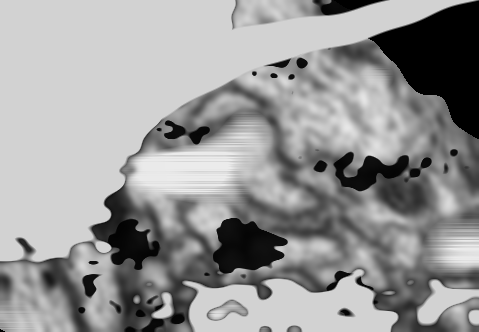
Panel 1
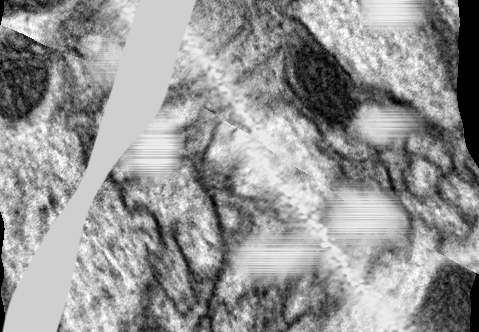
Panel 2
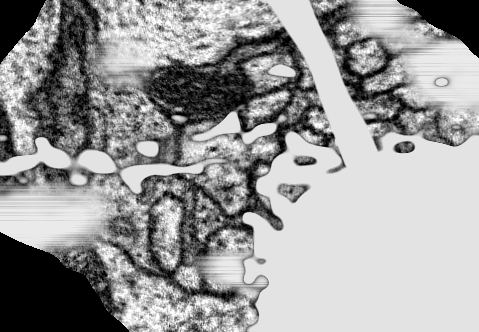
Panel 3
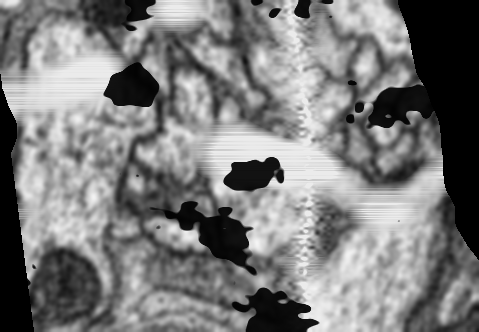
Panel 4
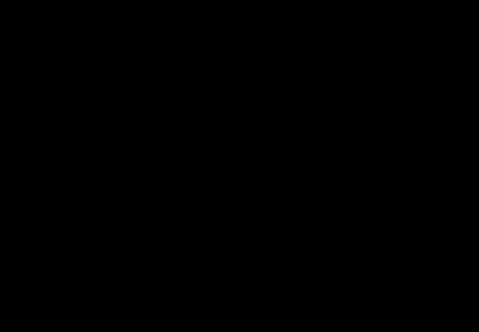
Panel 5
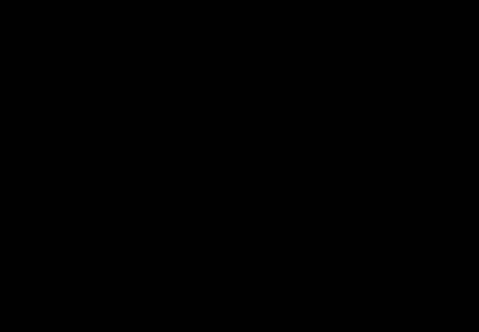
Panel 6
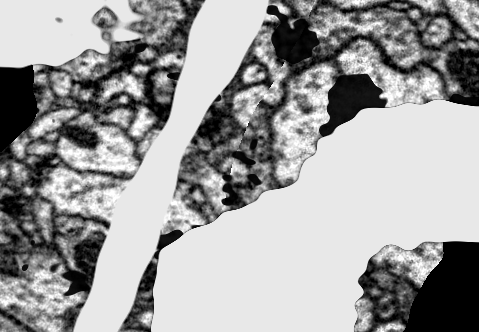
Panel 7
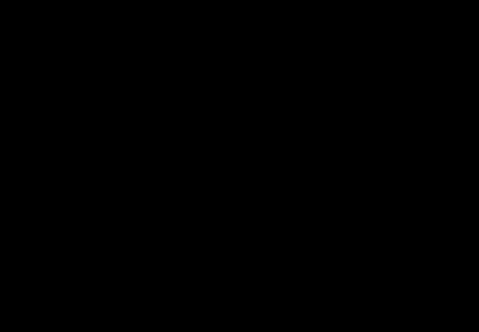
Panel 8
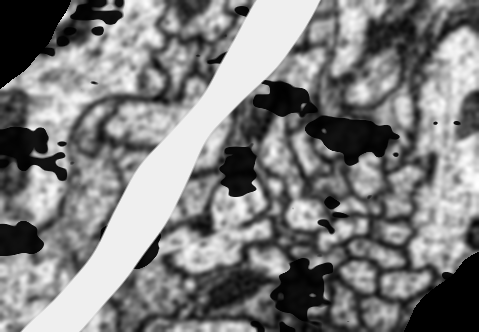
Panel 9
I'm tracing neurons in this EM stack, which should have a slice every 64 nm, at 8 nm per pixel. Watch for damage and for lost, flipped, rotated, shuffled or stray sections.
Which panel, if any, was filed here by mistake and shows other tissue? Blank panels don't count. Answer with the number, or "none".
7

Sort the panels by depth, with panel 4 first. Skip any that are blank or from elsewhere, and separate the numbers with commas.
4, 2, 3, 1, 9

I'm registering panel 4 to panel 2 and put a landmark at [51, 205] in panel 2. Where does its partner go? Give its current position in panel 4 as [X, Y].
[77, 155]

